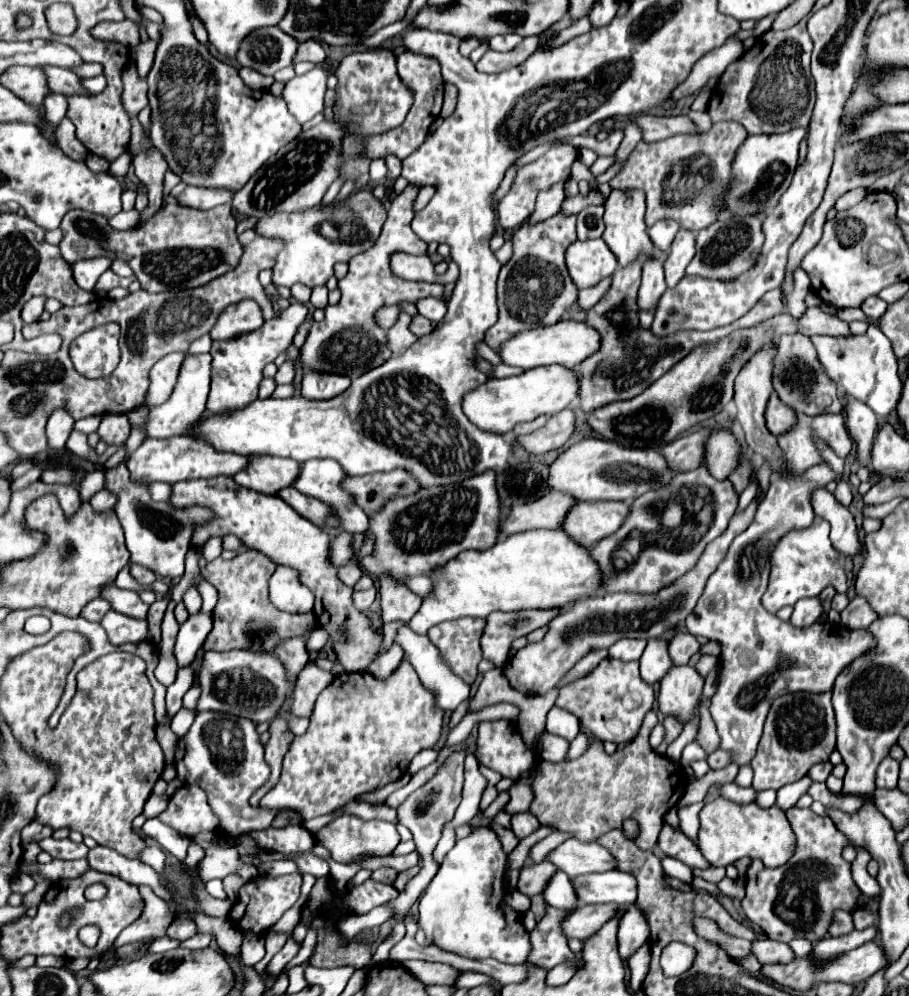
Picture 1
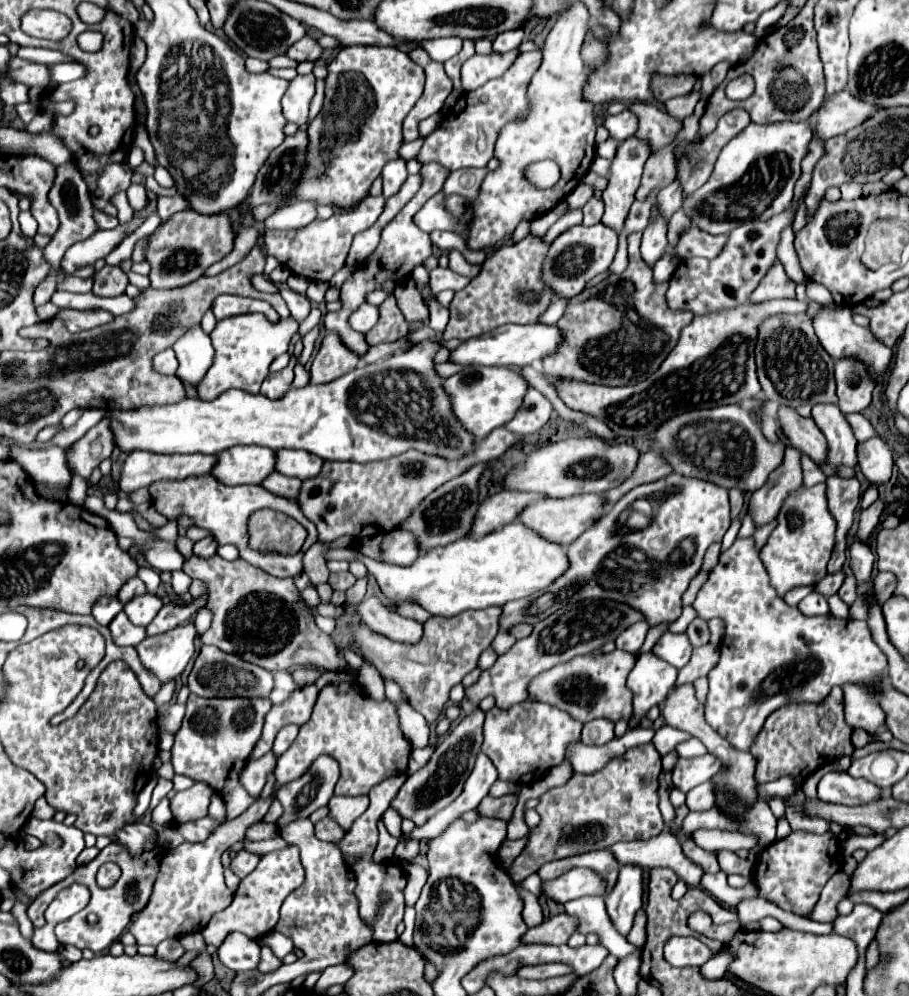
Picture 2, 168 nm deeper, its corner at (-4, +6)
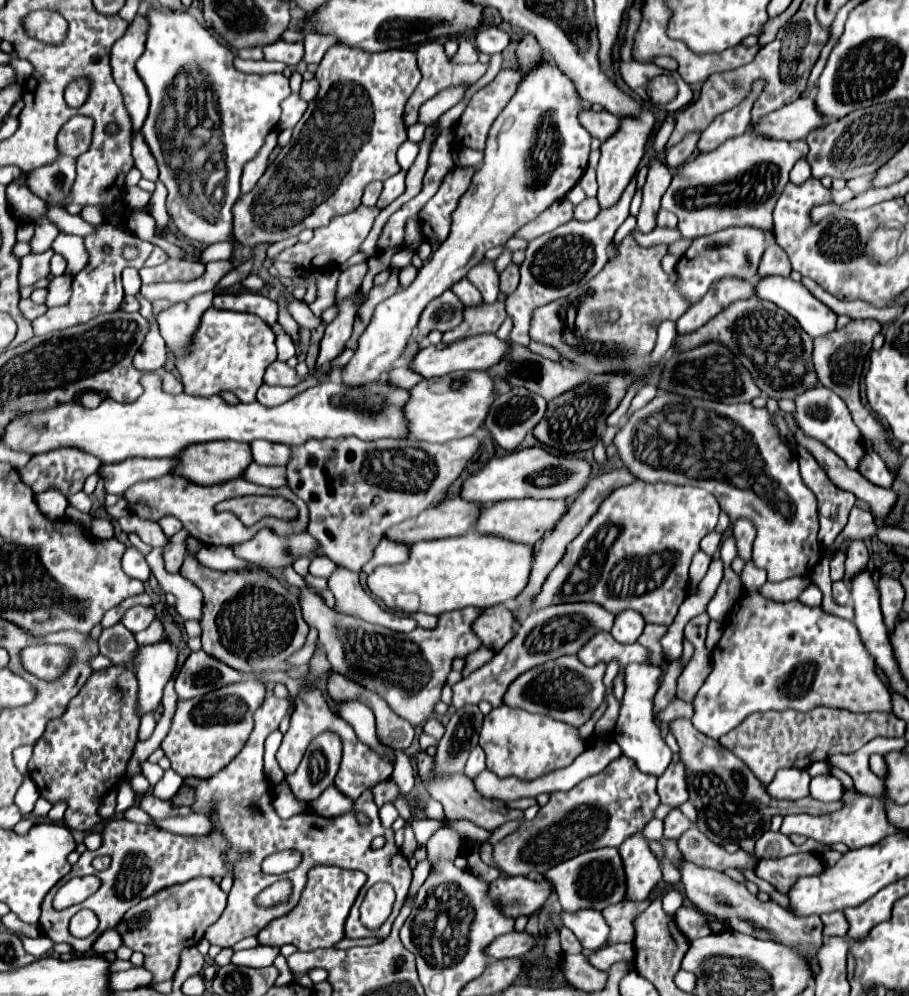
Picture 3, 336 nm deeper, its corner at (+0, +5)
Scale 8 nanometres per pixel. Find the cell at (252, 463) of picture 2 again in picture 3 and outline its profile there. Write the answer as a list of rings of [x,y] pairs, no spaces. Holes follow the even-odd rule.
[[[212,441],[188,447],[180,455],[180,465],[174,473],[198,485],[218,485],[242,477],[248,463],[252,463],[248,443]]]

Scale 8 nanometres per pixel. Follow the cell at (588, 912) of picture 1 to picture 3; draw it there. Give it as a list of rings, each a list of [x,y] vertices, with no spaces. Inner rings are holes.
[[[512,931],[508,935],[502,935],[494,939],[494,943],[488,947],[488,955],[494,959],[508,959],[508,957],[520,957],[526,955],[536,945],[536,937],[526,931]]]

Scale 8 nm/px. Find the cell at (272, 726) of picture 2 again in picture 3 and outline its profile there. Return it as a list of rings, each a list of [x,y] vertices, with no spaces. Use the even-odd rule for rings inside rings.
[[[268,697],[264,701],[264,705],[254,715],[254,731],[252,731],[248,743],[232,759],[232,763],[228,763],[228,767],[224,767],[212,779],[192,779],[192,777],[184,779],[184,783],[188,783],[196,789],[196,803],[192,805],[192,811],[206,813],[214,821],[214,825],[218,827],[218,833],[214,833],[210,837],[186,837],[186,835],[174,835],[174,833],[158,831],[152,825],[136,825],[136,823],[130,823],[124,819],[108,821],[104,827],[102,847],[96,851],[84,851],[82,857],[72,865],[72,871],[63,877],[44,897],[42,915],[40,915],[40,931],[44,935],[48,935],[54,943],[68,943],[80,953],[90,953],[92,943],[100,937],[100,931],[106,931],[108,927],[116,929],[116,923],[120,923],[124,913],[132,905],[146,899],[148,895],[154,895],[156,891],[160,891],[164,887],[184,883],[186,879],[192,879],[198,875],[228,875],[228,873],[232,873],[234,881],[228,894],[226,909],[220,915],[220,919],[208,927],[208,931],[204,935],[210,945],[232,947],[240,939],[258,935],[272,919],[288,913],[300,899],[300,893],[302,893],[304,883],[306,883],[308,869],[314,863],[322,863],[322,865],[358,869],[358,871],[368,875],[368,881],[361,888],[356,903],[352,905],[352,911],[348,915],[350,919],[346,921],[346,937],[352,937],[352,939],[356,939],[356,937],[386,937],[390,933],[392,921],[400,913],[402,901],[406,899],[406,893],[408,893],[408,887],[412,881],[412,871],[408,867],[408,861],[400,853],[400,849],[394,845],[394,831],[384,829],[380,825],[378,807],[374,803],[372,791],[364,791],[364,795],[360,795],[360,799],[356,799],[354,811],[350,811],[338,819],[324,819],[324,817],[318,817],[316,813],[310,811],[306,815],[302,813],[302,815],[296,815],[296,817],[290,817],[284,821],[276,815],[276,811],[272,807],[272,791],[266,785],[264,761],[262,761],[264,739],[272,731],[278,729],[280,721],[284,717],[290,717],[290,709],[292,709],[292,703],[288,699]],[[260,801],[266,801],[264,803],[266,811],[260,809],[262,807]],[[358,811],[364,813],[370,819],[370,823],[366,823],[366,825],[360,823],[356,819]],[[378,835],[386,837],[388,843],[382,849],[372,849],[370,843]],[[278,851],[302,853],[300,865],[288,873],[282,873],[282,875],[264,873],[262,861],[268,855],[278,853]],[[98,855],[112,857],[112,865],[100,873],[92,867],[92,859],[96,859]],[[85,875],[100,877],[100,881],[102,881],[100,889],[94,895],[90,895],[84,903],[72,905],[64,911],[54,911],[52,899],[54,899],[58,889],[72,877]],[[280,879],[288,879],[292,883],[292,895],[288,897],[288,901],[276,903],[276,907],[260,907],[256,903],[256,895],[260,895],[260,891],[264,887],[270,887],[272,883],[276,883]],[[378,881],[386,881],[394,887],[396,903],[394,903],[390,917],[384,921],[384,925],[380,929],[368,929],[360,923],[358,907],[360,907],[360,901],[362,901],[362,897],[365,897],[366,891]],[[80,909],[92,909],[100,919],[98,929],[88,939],[76,939],[68,933],[68,923],[70,923],[72,915],[76,915]]]

